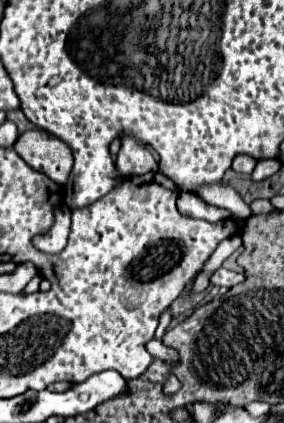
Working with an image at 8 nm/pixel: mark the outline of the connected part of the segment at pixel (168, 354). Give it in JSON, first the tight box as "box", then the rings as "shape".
{"box":[147,339,177,361],"shape":[[[151,339],[147,343],[147,351],[153,355],[153,357],[159,357],[159,359],[165,359],[165,361],[177,361],[177,353],[169,347],[163,345],[162,340]]]}

